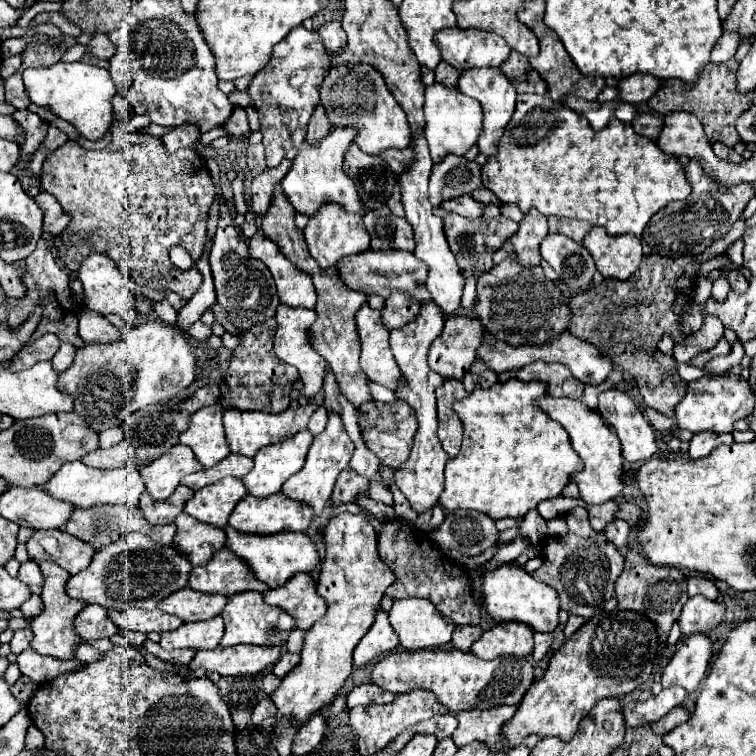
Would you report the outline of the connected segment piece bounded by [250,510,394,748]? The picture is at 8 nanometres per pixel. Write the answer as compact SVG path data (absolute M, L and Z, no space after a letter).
M360 510L358 514L342 512L332 518L324 530L326 556L316 590L326 600L328 610L322 620L306 630L300 664L292 672L288 672L288 676L282 678L282 684L270 694L272 702L278 708L276 718L266 720L256 732L250 734L252 742L260 748L268 746L272 726L280 716L290 714L294 716L298 726L302 726L310 718L310 714L334 700L334 696L344 686L344 680L352 672L352 652L362 636L370 630L380 600L386 588L394 582L392 570L380 560L378 554L378 532L368 522L370 518L364 510Z

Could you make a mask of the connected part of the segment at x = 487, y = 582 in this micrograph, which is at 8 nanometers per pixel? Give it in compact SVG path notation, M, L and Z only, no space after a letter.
M504 564L494 572L482 576L484 588L484 604L486 612L494 618L494 622L524 622L532 626L536 632L554 632L558 626L558 594L554 588L540 584L534 580L524 568L514 564Z

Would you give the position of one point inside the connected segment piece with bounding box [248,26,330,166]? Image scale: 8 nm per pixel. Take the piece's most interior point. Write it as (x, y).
(285, 92)

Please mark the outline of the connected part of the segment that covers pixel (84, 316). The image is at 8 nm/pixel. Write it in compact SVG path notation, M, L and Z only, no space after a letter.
M84 308L78 318L78 336L86 342L112 342L120 338L120 332L102 316L90 308Z

